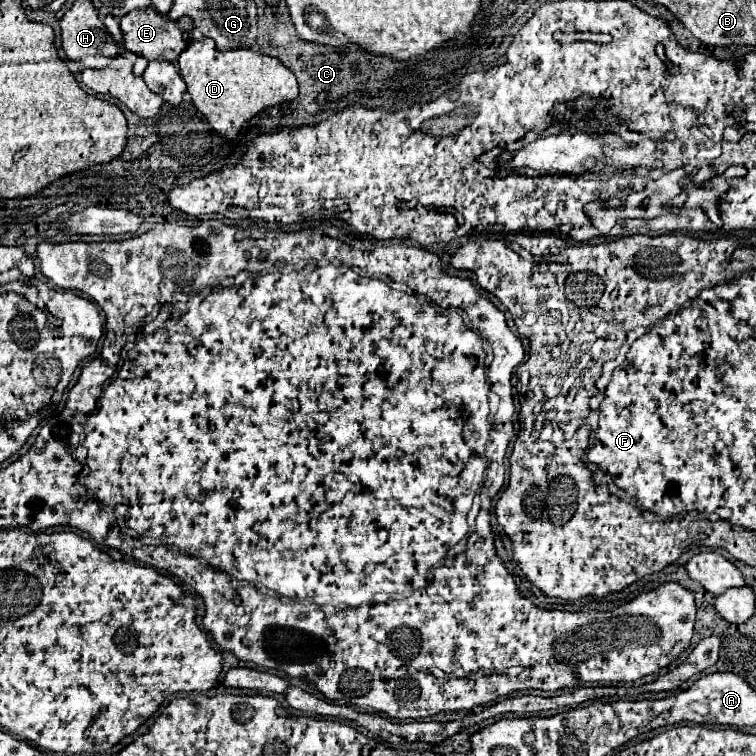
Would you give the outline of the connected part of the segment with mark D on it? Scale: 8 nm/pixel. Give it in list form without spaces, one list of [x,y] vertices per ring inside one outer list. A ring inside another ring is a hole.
[[[208,39],[192,41],[192,45],[180,53],[178,65],[196,109],[226,141],[238,137],[240,129],[244,129],[246,123],[260,111],[290,103],[298,97],[294,73],[288,71],[288,67],[284,67],[278,59],[258,55],[252,49],[232,49],[228,53],[220,53]]]

